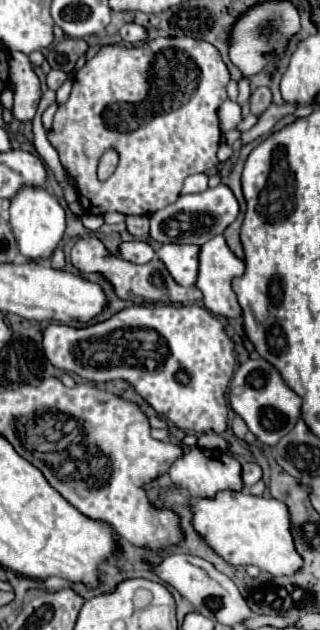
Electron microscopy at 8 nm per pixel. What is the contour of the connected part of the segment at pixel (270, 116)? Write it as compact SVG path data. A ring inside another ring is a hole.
M270 105L270 107L260 115L258 123L256 123L250 131L242 133L242 141L244 141L244 143L250 143L250 141L254 141L256 137L266 135L266 133L278 123L278 119L282 119L284 115L288 115L288 113L292 113L292 111L296 111L296 105L282 105L282 107Z

